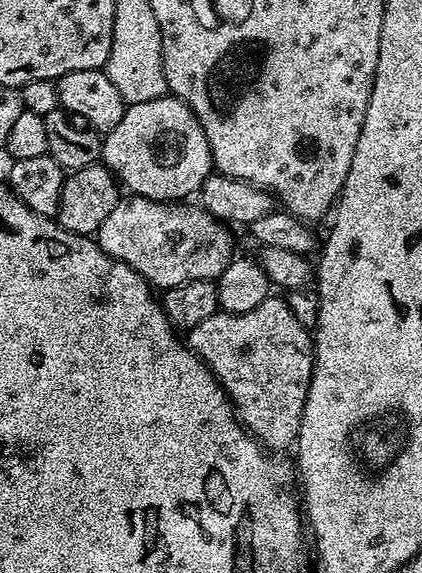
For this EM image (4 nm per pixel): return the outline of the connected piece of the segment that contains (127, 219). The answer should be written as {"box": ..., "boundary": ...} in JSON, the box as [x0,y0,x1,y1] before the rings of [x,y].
{"box":[95,195,234,289],"boundary":[[[125,195],[118,200],[106,216],[106,220],[96,230],[95,239],[107,256],[113,256],[126,266],[130,266],[139,276],[147,280],[153,289],[173,288],[191,280],[217,281],[234,259],[232,236],[221,221],[216,220],[195,203],[192,203],[193,205],[188,203],[192,202],[165,202],[151,200],[145,196]]]}

